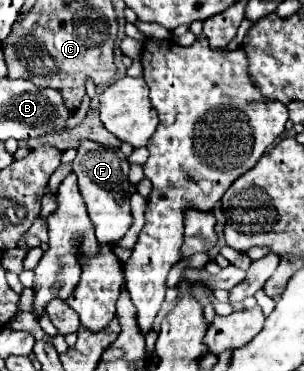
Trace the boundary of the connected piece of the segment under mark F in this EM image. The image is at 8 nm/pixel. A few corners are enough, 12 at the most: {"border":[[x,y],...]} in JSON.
{"border":[[85,140],[73,172],[99,244],[133,224],[129,160]]}

